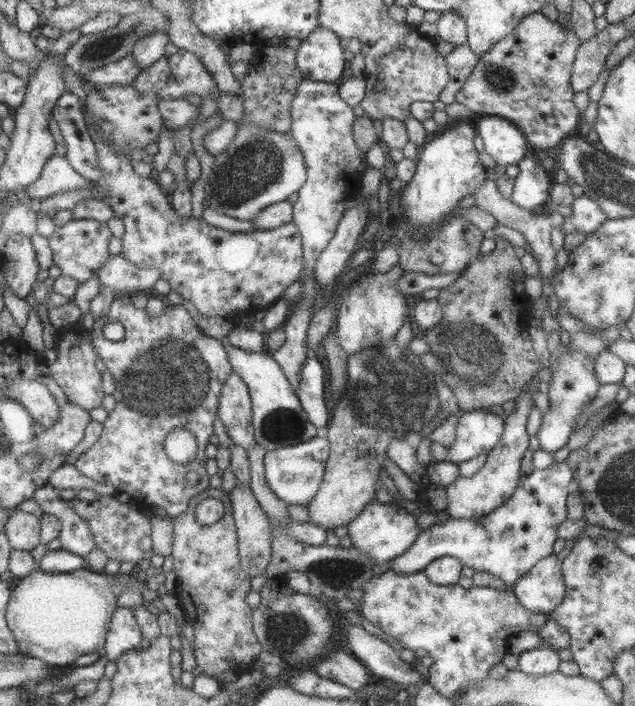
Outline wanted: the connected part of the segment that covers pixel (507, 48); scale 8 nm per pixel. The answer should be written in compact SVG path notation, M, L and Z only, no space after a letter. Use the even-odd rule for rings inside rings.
M530 12L509 36L478 57L467 80L456 91L455 101L473 113L506 118L523 133L530 151L545 152L546 149L553 148L559 142L577 134L581 114L572 101L574 92L571 90L570 74L579 46L580 41L572 30L560 23L553 23L540 12Z

